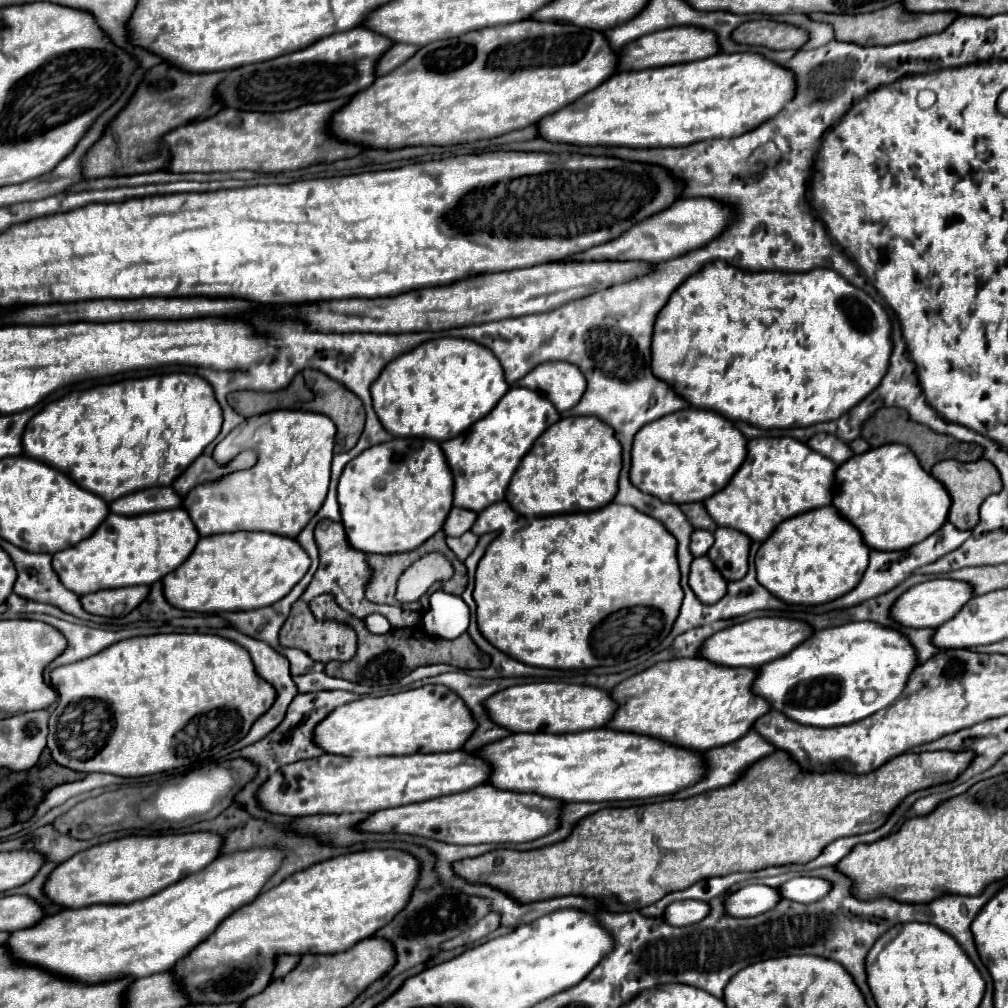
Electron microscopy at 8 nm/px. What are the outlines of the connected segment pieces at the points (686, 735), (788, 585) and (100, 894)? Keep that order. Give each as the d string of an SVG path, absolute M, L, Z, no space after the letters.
M701 656L657 662L611 690L621 708L607 726L623 732L659 736L661 740L701 752L725 746L743 738L755 720L771 710L769 700L753 692L757 676L759 668L731 668Z
M835 506L815 508L785 520L755 556L757 580L787 604L825 604L855 588L869 564L869 548L859 530Z
M187 832L187 834L157 834L157 836L123 836L83 852L59 864L47 884L45 894L59 906L83 908L97 904L95 898L135 898L143 900L181 878L203 870L211 864L223 848L223 840L215 832Z

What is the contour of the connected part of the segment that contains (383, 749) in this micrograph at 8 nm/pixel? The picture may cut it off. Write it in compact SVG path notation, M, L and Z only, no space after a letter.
M421 686L387 696L359 698L337 708L315 728L315 744L329 754L343 756L381 756L415 752L461 750L471 732L477 730L475 716L463 698L447 686Z

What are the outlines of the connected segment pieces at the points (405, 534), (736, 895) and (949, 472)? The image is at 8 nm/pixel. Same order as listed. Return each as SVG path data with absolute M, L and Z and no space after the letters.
M393 438L369 448L345 466L337 500L351 546L365 554L407 552L443 528L453 508L453 472L439 442Z
M751 884L745 886L737 892L733 892L727 902L727 914L739 916L739 918L747 918L747 916L757 916L763 914L771 908L775 908L775 904L779 904L781 896L777 888L771 886L763 886L763 884Z
M981 458L977 462L959 462L959 460L943 460L937 462L931 470L931 474L947 488L949 496L951 496L951 510L949 510L949 522L955 524L955 528L959 530L971 530L977 522L979 522L979 508L983 504L983 500L989 494L997 494L1001 490L1001 478L997 468Z

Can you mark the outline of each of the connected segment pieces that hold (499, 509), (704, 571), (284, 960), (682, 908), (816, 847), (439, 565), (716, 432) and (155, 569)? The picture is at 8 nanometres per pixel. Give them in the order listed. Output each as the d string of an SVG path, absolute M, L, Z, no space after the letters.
M501 500L491 504L477 516L471 532L475 532L477 536L483 536L487 532L497 532L507 524L511 524L515 518L517 518L517 512L507 504L507 500Z
M707 556L695 558L691 562L691 572L689 572L689 586L703 600L703 604L713 604L719 600L719 596L725 596L727 590L727 580L719 576L719 570L707 560Z
M279 954L275 958L275 970L273 970L271 980L277 980L277 978L287 976L299 964L299 960L301 960L299 954Z
M681 900L681 902L675 902L667 908L665 912L665 920L675 924L675 926L689 926L689 924L695 924L699 920L703 920L707 914L709 914L709 904L707 902L701 902L701 900Z
M777 750L773 752L771 756L759 760L757 764L753 764L735 784L731 786L725 786L725 788L719 788L719 790L711 790L711 792L705 792L705 794L699 794L699 796L693 796L689 800L667 800L667 802L661 802L661 804L645 804L645 806L629 806L629 808L605 808L605 810L599 810L591 816L587 816L585 820L581 820L575 830L571 832L569 838L557 842L557 844L551 844L551 846L543 846L543 848L537 848L537 850L529 850L529 852L517 852L517 850L511 850L511 848L499 848L499 850L491 850L483 856L477 856L477 858L469 858L469 860L461 860L457 864L453 864L453 870L471 880L471 882L483 882L483 884L491 884L491 886L497 886L501 890L505 890L509 896L515 896L517 902L537 902L537 900L549 900L549 898L557 898L557 896L569 896L569 894L583 894L583 896L595 896L599 900L603 900L603 906L607 910L617 910L617 912L625 912L625 910L641 910L643 906L649 906L657 900L661 900L665 894L669 892L675 892L675 890L685 890L689 886L693 886L695 882L703 880L703 878L711 878L711 876L727 876L731 872L753 872L753 870L761 870L761 868L769 868L769 866L783 866L783 864L791 864L791 862L797 862L797 864L805 864L813 858L817 858L823 848L827 844L831 844L833 840L837 838L843 838L843 836L855 836L855 834L865 834L865 832L871 832L871 830L877 830L881 828L887 818L895 812L895 808L913 792L919 792L919 790L925 790L925 788L931 788L931 786L939 786L939 784L947 784L947 782L953 782L965 768L967 764L971 764L975 758L975 752L907 752L907 754L901 754L897 758L893 758L891 762L883 764L879 770L875 772L869 772L869 774L849 774L849 772L841 772L841 770L831 770L831 772L815 772L815 770L803 770L785 750Z
M431 552L417 562L413 562L399 578L397 586L397 600L399 602L413 602L421 594L427 592L427 588L433 582L449 580L453 576L451 562L441 552Z
M685 408L643 426L631 452L631 482L661 502L703 502L719 492L747 456L747 438L717 412Z
M183 508L139 516L109 514L93 536L79 542L75 548L53 554L53 568L65 588L79 596L107 588L151 586L177 570L189 558L197 542L199 532Z

